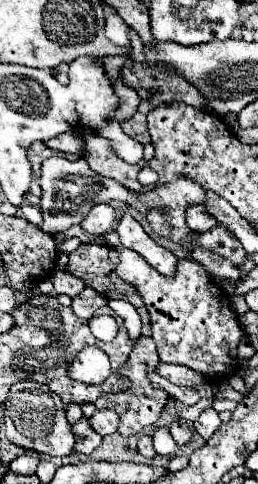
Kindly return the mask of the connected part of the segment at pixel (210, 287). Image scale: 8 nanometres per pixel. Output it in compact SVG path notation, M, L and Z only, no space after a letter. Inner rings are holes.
M114 230L104 234L104 242L120 252L116 268L118 276L134 284L148 306L152 340L156 342L160 360L168 364L184 364L200 374L206 374L210 380L234 374L238 368L236 348L242 340L242 328L238 326L228 294L224 296L220 286L208 280L206 270L196 260L184 258L178 262L178 272L168 278L150 268L138 252L124 248ZM146 278L150 278L148 284Z

